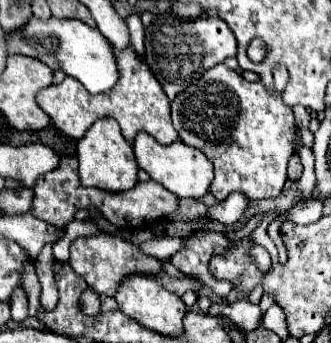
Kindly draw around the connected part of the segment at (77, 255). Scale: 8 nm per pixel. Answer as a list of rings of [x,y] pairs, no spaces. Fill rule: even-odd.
[[[97,234],[97,236],[83,236],[73,240],[71,244],[71,258],[69,266],[75,274],[79,274],[91,290],[95,290],[99,296],[115,296],[119,282],[127,274],[155,274],[161,270],[161,262],[157,258],[145,256],[139,252],[137,246],[109,236],[109,234]]]

